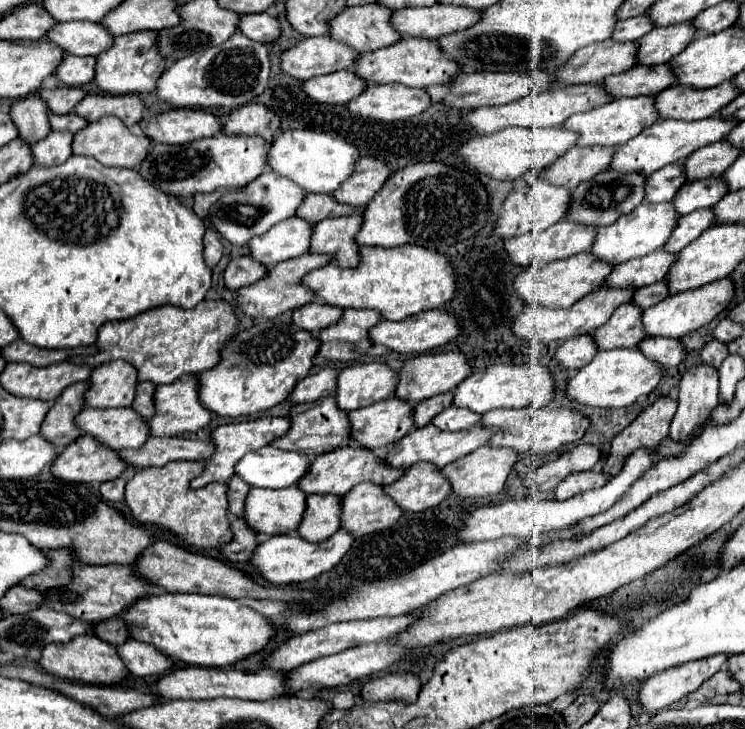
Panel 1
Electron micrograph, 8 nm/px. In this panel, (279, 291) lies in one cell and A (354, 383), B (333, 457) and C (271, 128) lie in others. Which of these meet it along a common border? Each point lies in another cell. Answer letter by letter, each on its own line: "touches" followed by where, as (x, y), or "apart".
A: apart
B: apart
C: apart

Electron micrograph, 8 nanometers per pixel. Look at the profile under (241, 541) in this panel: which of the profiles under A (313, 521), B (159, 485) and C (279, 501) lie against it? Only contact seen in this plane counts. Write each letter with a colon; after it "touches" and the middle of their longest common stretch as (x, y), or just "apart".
A: apart
B: touches (232, 535)
C: touches (251, 528)

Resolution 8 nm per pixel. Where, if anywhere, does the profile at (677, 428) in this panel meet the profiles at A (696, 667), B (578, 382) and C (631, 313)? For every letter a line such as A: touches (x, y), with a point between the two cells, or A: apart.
A: apart
B: apart
C: apart

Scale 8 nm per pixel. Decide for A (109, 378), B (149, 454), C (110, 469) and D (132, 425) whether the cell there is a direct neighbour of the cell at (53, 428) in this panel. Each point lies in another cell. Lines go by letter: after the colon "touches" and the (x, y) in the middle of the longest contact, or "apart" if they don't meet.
A: touches (85, 391)
B: apart
C: touches (71, 442)
D: touches (76, 423)

